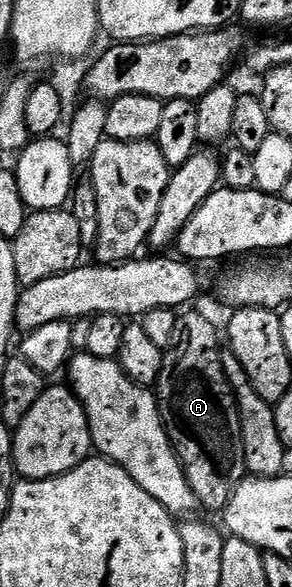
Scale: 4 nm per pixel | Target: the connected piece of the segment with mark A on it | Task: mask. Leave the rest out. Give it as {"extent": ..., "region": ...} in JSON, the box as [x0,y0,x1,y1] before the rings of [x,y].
{"extent":[155,313,247,511],"region":[[[185,313],[173,325],[173,338],[161,362],[161,377],[155,386],[157,405],[161,409],[161,421],[177,452],[177,462],[183,467],[191,491],[203,510],[223,511],[229,505],[231,495],[240,487],[247,476],[243,435],[241,434],[241,408],[233,394],[233,384],[223,367],[223,341],[217,338],[217,329],[201,313]]]}

